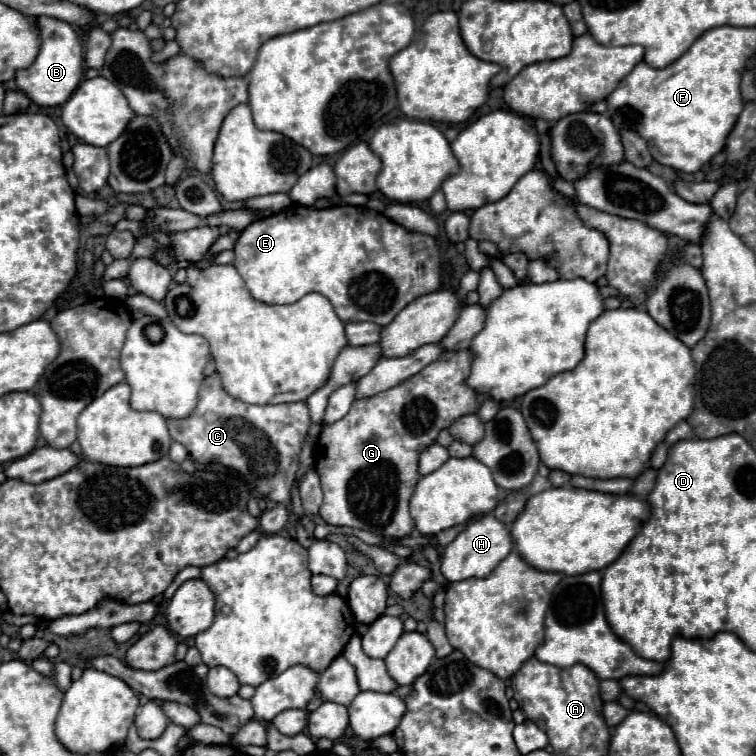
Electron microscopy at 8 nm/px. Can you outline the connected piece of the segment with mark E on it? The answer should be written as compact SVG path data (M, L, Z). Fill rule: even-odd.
M292 204L242 230L234 254L234 266L254 300L264 304L292 304L310 292L318 292L332 302L342 322L374 322L386 326L412 300L440 290L440 252L436 240L422 232L410 232L370 208L306 208Z

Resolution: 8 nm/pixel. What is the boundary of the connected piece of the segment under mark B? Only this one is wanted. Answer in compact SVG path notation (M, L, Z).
M38 16L34 18L34 24L40 30L40 38L42 38L40 52L32 66L16 72L16 86L38 106L58 106L70 98L70 94L76 90L76 86L84 76L82 44L78 40L74 26L64 20Z

